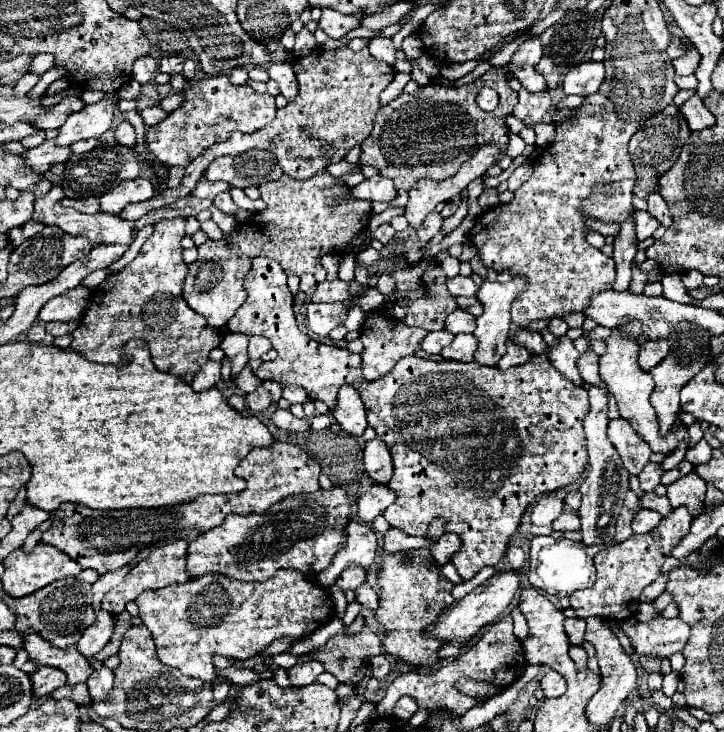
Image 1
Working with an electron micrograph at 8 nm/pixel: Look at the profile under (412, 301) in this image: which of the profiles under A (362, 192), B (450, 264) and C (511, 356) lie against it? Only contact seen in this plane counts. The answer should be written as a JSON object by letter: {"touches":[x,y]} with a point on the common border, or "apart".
{"A":"apart","B":{"touches":[442,269]},"C":"apart"}

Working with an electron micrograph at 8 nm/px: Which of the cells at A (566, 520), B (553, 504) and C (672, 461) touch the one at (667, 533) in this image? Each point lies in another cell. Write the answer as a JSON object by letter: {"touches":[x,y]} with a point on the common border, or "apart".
{"A":"apart","B":"apart","C":"apart"}

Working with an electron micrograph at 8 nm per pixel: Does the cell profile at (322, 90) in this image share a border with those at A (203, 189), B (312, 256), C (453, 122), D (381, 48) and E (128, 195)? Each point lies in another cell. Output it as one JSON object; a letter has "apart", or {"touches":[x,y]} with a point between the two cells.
{"A":{"touches":[195,185]},"B":{"touches":[303,180]},"C":{"touches":[372,127]},"D":{"touches":[377,58]},"E":{"touches":[136,202]}}

